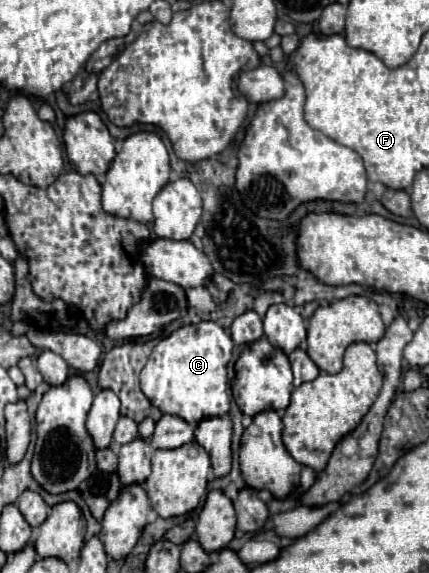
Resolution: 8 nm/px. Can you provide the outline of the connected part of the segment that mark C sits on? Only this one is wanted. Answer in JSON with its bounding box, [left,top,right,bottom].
[139,321,233,425]

